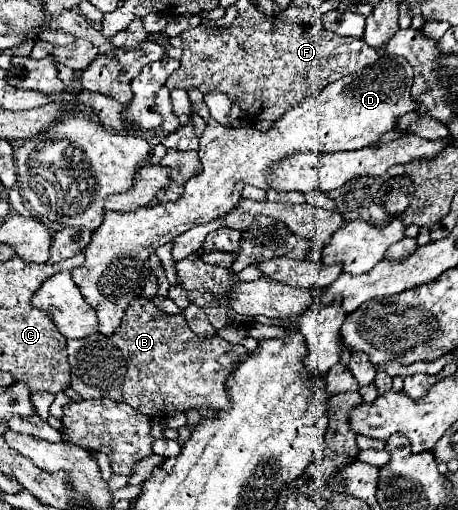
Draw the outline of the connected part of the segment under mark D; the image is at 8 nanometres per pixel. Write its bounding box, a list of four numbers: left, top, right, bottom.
[70,55,422,335]

